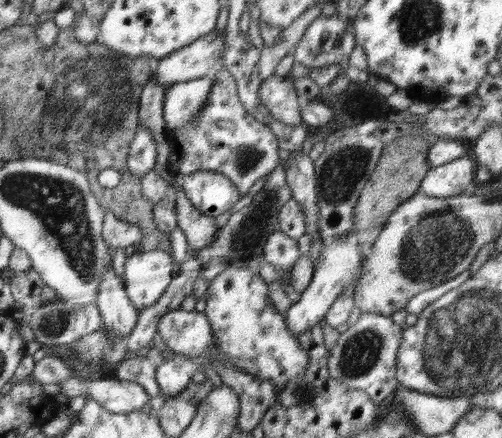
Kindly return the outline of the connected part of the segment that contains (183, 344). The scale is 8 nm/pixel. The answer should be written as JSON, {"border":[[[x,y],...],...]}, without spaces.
{"border":[[[172,310],[158,320],[157,332],[174,353],[197,358],[214,351],[213,331],[203,312]]]}

